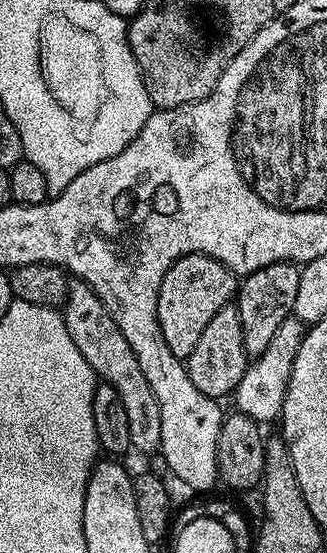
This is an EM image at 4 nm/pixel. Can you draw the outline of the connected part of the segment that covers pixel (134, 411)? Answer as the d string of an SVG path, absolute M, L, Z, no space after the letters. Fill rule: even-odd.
M74 281L69 284L64 304L66 328L76 341L76 349L84 353L84 361L101 382L112 385L116 393L120 393L120 401L124 401L124 413L128 413L128 437L130 446L136 452L154 453L161 448L160 437L160 405L156 401L156 393L152 393L152 385L144 377L140 364L136 361L136 353L132 353L132 345L124 341L124 333L116 325L116 321L108 313L100 297L86 282Z

